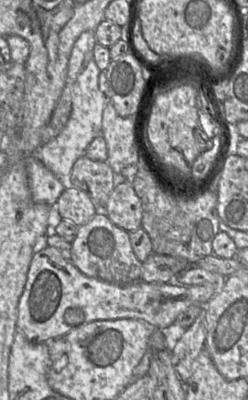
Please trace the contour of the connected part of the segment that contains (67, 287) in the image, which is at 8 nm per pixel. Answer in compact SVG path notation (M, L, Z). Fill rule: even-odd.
M41 244L33 255L26 285L19 300L16 331L21 331L29 342L48 343L66 335L76 327L65 320L65 313L68 309L82 311L85 323L98 320L138 319L146 321L155 329L162 330L173 325L179 315L191 305L206 306L219 289L220 284L211 283L194 286L184 286L177 282L146 283L143 281L125 285L111 284L84 275L71 261L65 260L56 248Z

